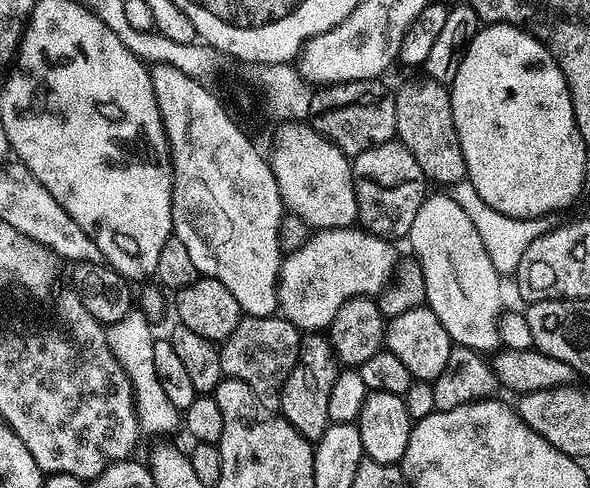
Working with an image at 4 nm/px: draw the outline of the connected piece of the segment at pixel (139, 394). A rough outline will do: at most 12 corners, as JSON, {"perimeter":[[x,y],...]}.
{"perimeter":[[139,310],[109,323],[143,435],[179,429],[156,376],[153,325]]}

